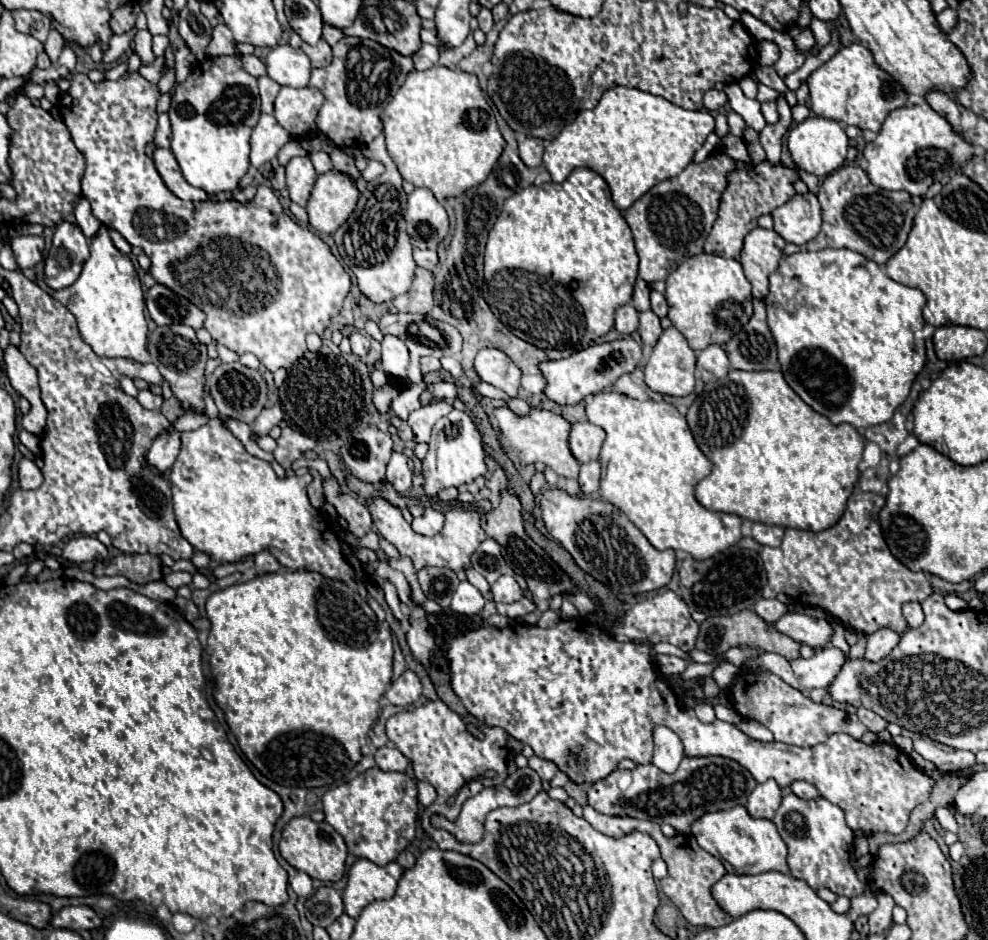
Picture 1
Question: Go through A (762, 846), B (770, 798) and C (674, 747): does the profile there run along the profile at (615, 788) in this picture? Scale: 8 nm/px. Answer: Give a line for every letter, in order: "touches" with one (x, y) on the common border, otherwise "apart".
A: touches (713, 811)
B: touches (750, 793)
C: touches (666, 771)

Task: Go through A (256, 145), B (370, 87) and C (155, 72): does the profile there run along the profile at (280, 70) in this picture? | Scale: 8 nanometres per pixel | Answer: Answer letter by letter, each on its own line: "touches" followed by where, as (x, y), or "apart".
A: apart
B: touches (310, 76)
C: apart

